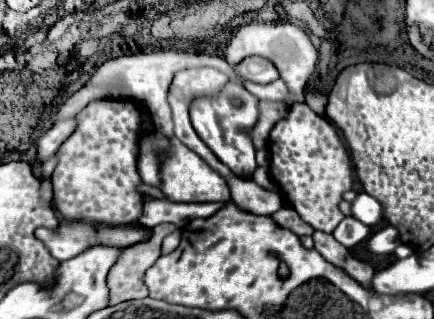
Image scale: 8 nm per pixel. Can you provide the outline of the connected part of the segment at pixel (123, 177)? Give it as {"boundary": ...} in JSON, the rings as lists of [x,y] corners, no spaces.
{"boundary":[[[94,101],[78,115],[76,131],[58,149],[58,165],[52,173],[54,205],[66,221],[96,221],[100,225],[130,225],[140,219],[144,197],[138,193],[140,175],[136,171],[138,139],[142,131],[142,109],[134,101]]]}

